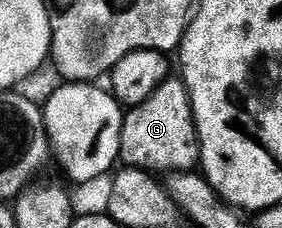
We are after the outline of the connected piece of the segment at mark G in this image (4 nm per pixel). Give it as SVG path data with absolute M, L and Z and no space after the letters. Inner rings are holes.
M180 77L165 79L143 104L132 107L125 114L121 129L120 161L126 167L138 170L167 170L166 172L189 172L200 163L201 137L197 135L197 121L189 99L189 89Z

